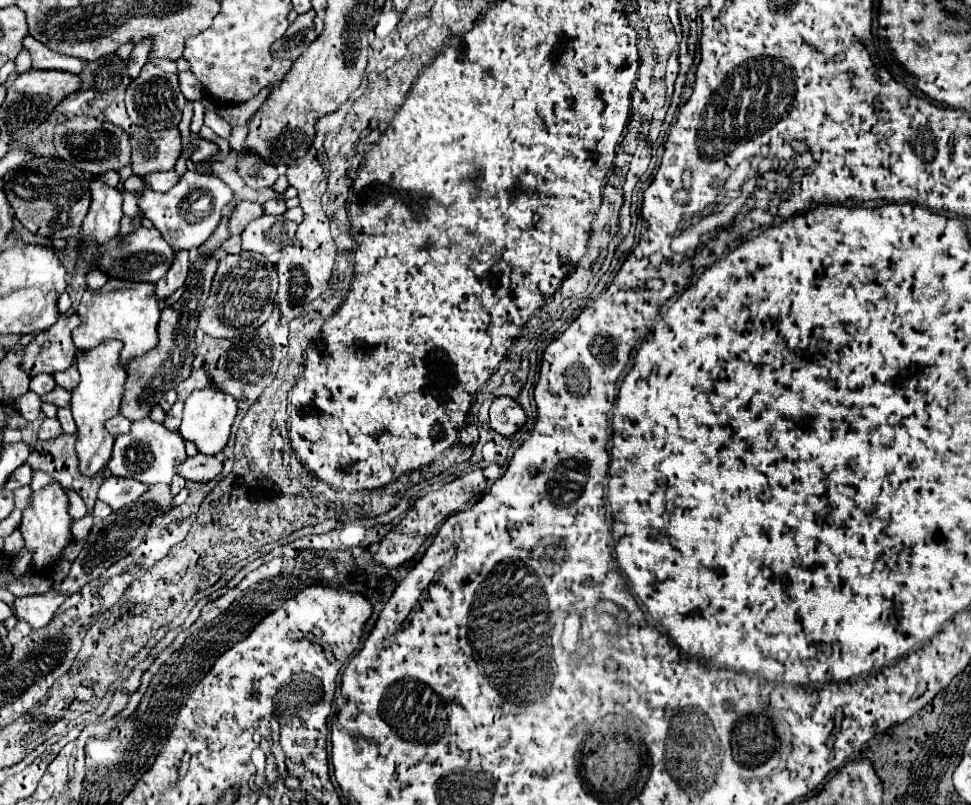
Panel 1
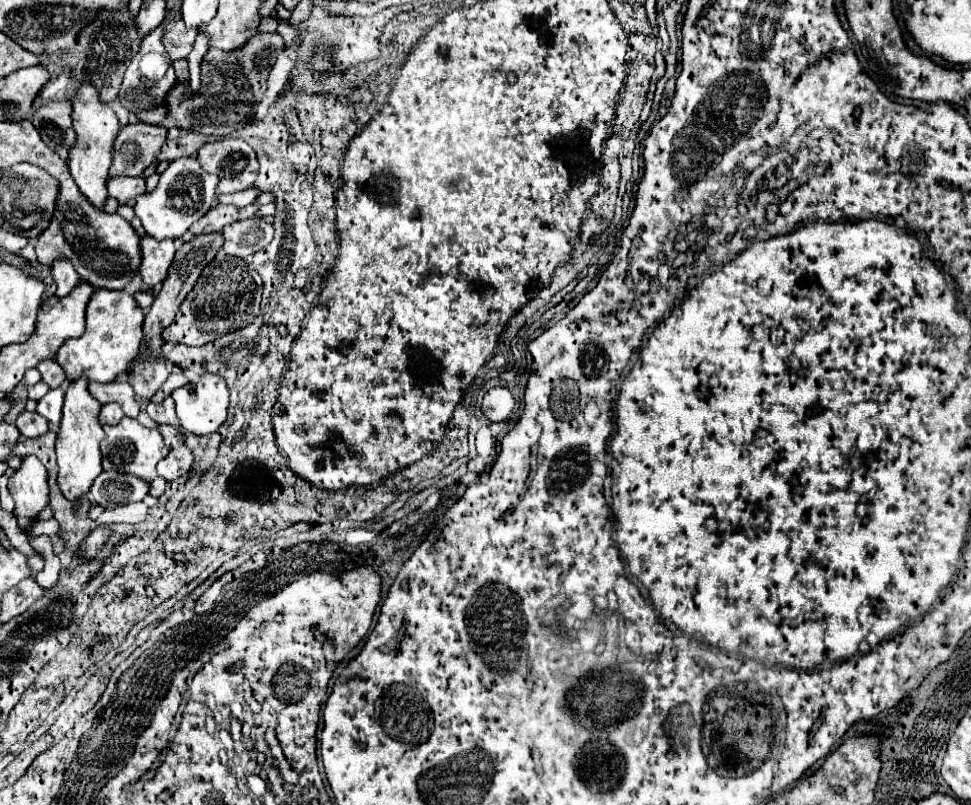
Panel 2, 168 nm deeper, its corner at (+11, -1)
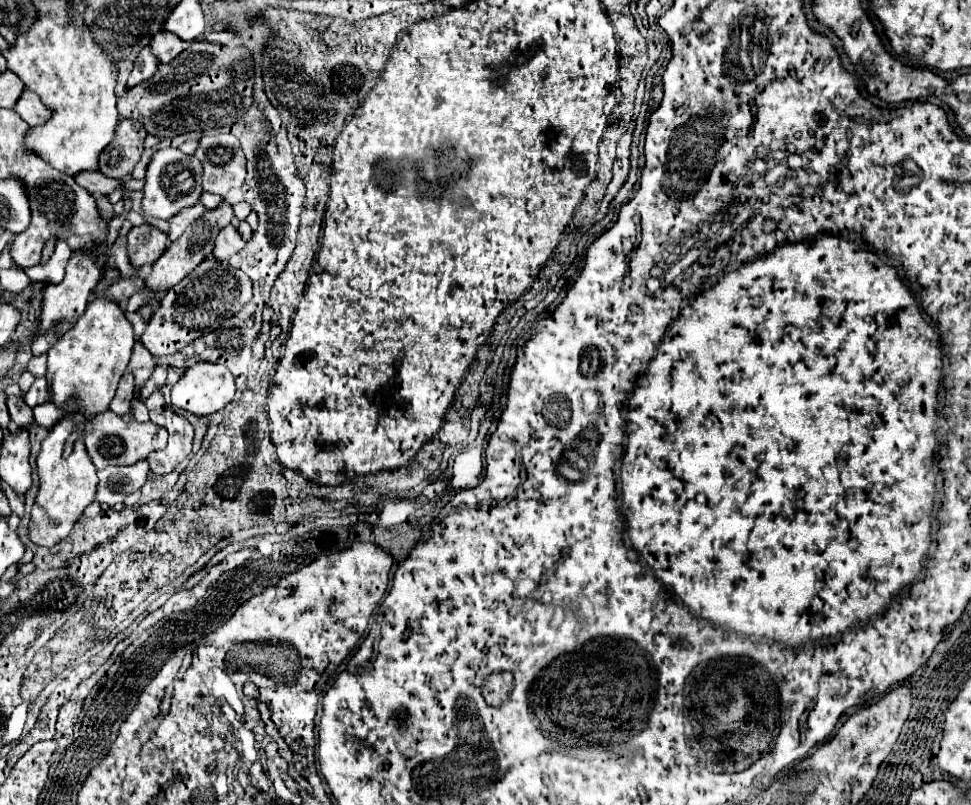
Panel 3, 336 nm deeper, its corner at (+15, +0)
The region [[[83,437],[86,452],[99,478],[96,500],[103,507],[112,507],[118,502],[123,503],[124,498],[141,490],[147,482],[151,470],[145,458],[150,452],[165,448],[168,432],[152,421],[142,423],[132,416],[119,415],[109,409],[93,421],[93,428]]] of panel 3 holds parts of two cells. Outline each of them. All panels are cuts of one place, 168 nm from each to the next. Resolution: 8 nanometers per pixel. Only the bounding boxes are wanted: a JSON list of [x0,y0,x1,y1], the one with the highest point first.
[[83,409,168,471],[96,460,150,507]]

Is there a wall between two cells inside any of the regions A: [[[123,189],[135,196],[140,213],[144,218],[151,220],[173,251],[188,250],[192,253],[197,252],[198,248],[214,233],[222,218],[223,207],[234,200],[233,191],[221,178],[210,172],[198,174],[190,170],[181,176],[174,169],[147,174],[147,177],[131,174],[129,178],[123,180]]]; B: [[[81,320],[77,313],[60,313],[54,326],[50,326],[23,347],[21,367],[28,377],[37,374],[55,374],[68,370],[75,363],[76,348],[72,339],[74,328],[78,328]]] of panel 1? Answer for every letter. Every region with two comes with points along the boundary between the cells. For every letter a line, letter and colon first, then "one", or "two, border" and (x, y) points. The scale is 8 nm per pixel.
A: two, border (180, 176), (169, 189), (161, 192), (155, 191), (144, 184), (141, 180), (142, 177)
B: one

